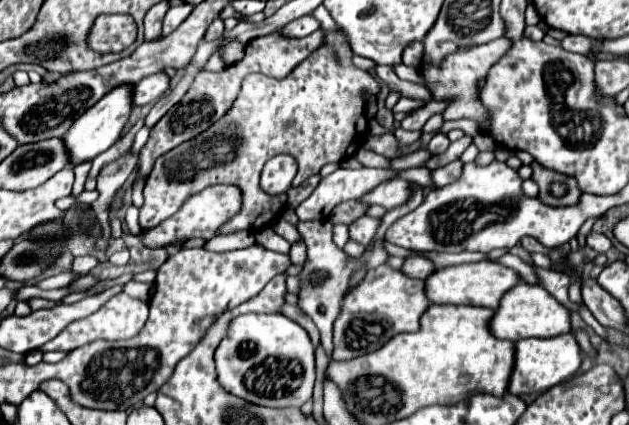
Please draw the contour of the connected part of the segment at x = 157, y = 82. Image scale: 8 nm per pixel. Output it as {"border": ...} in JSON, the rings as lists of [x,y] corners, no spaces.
{"border":[[[164,71],[154,73],[146,79],[142,79],[140,83],[136,83],[136,87],[134,87],[134,105],[154,103],[162,95],[166,95],[168,89],[170,89],[170,77]]]}

